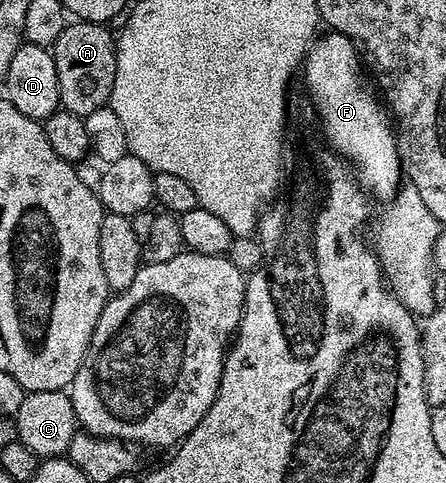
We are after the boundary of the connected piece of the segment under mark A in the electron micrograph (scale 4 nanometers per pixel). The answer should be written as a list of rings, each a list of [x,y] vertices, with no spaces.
[[[69,22],[52,44],[55,74],[59,74],[61,108],[82,118],[109,104],[115,86],[117,41],[104,24]]]

